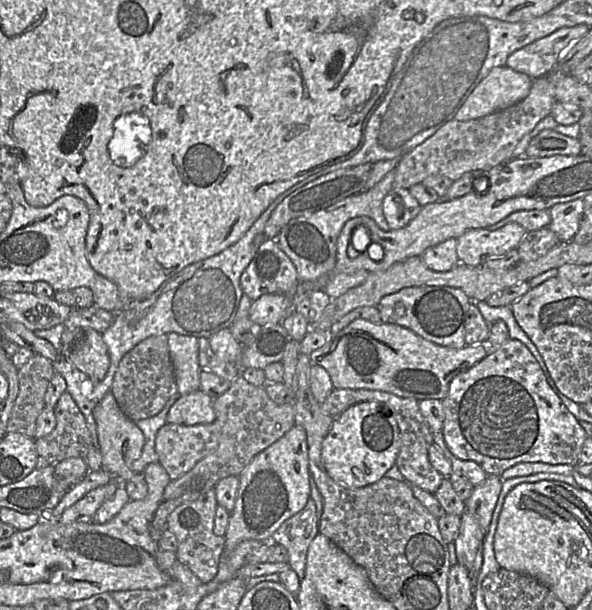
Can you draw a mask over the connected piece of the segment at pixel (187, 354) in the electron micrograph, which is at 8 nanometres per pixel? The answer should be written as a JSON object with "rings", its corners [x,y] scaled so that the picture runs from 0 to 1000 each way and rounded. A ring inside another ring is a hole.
{"rings":[[[296,544],[284,549],[287,585],[294,600],[301,648],[338,638],[336,554]]]}

